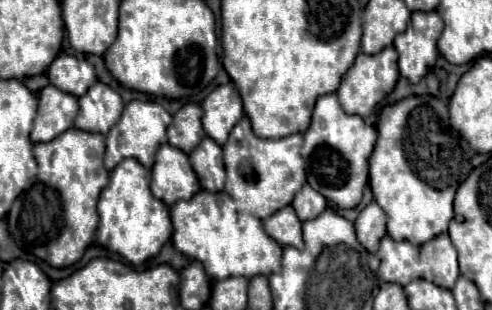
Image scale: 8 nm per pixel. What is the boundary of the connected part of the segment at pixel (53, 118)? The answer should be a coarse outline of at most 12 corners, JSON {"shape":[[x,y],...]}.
{"shape":[[47,85],[31,141],[53,141],[73,127],[77,97]]}

